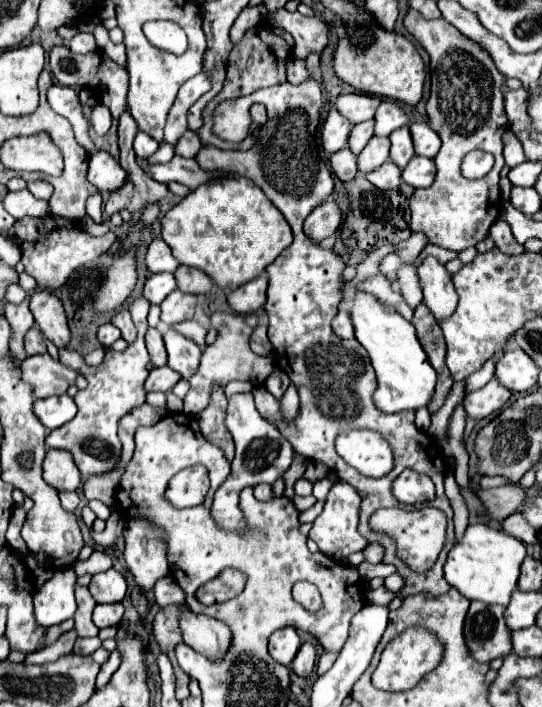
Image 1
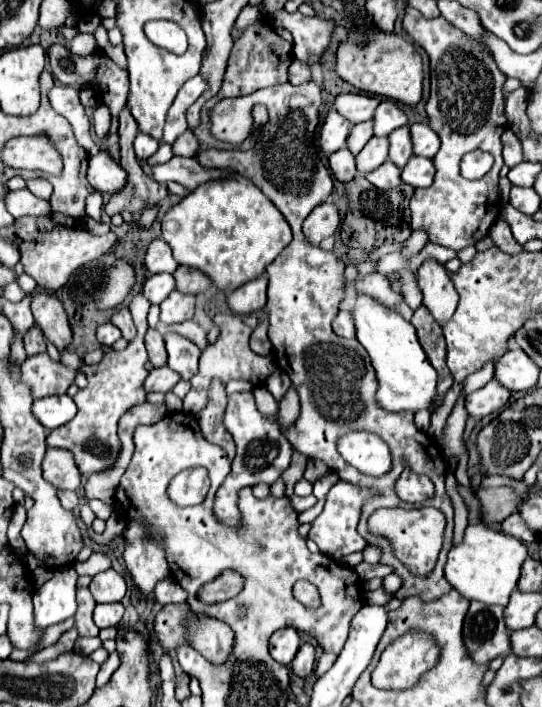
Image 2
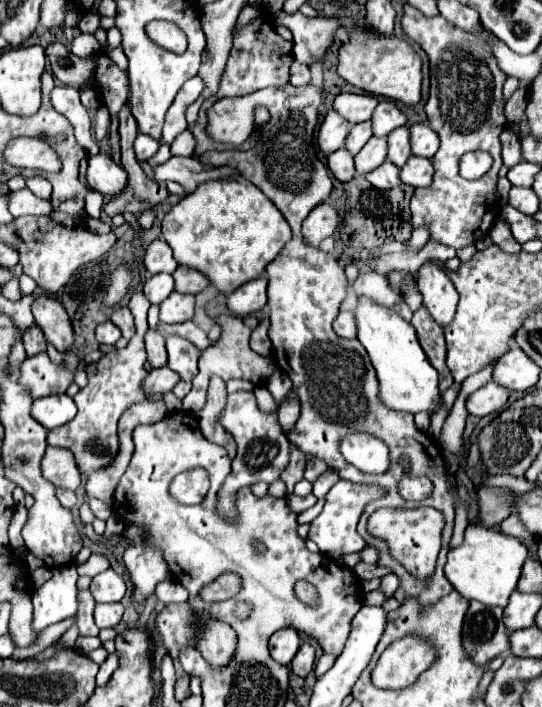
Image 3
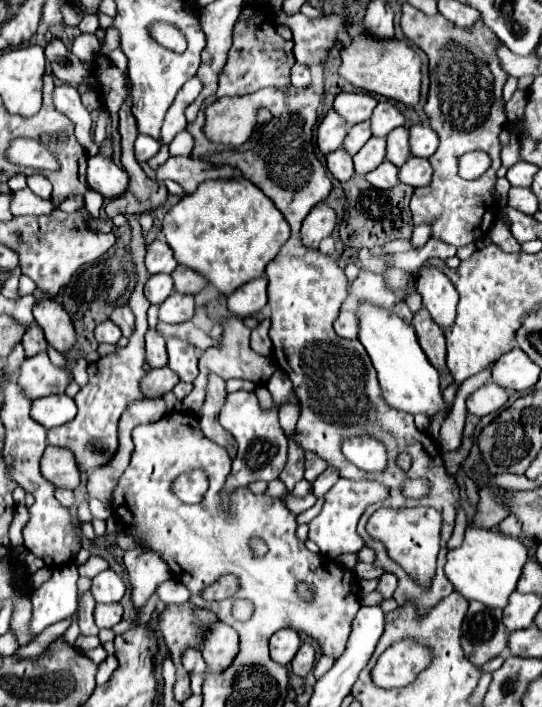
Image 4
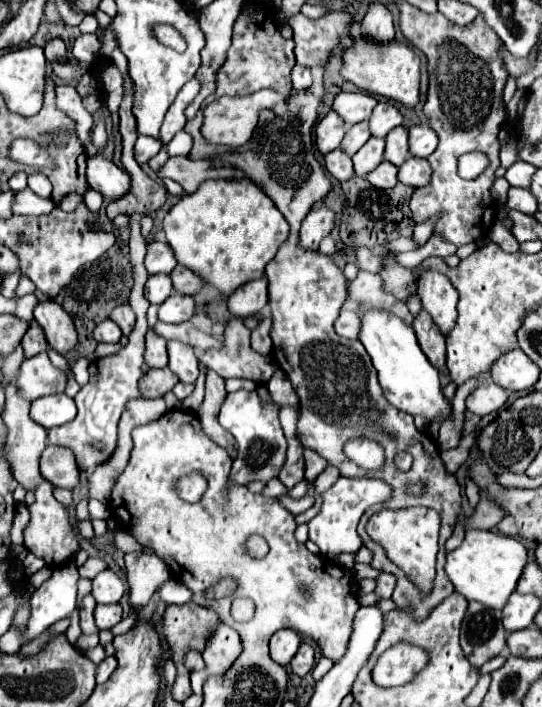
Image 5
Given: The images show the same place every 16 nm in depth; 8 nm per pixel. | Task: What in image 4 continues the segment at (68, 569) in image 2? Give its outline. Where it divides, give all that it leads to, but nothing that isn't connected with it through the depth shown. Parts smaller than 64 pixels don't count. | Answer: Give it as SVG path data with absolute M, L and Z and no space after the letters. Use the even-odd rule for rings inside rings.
M68 562L60 568L54 568L50 580L46 580L32 594L32 618L30 618L30 636L38 636L44 628L64 618L70 618L76 604L76 580L78 570L74 562Z

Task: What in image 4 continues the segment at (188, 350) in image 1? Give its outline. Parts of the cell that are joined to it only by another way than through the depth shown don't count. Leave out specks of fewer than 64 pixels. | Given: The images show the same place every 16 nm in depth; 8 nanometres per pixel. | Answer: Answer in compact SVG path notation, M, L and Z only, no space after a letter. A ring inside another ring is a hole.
M168 338L166 342L168 342L168 368L176 372L182 382L192 382L198 376L198 350L192 344L178 338Z

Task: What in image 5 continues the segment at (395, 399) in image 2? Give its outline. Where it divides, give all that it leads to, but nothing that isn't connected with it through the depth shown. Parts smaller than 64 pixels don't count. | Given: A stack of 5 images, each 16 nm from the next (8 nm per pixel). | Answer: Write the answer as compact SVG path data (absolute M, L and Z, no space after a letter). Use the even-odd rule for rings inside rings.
M364 310L360 318L360 342L368 350L374 368L378 370L378 380L386 400L406 414L424 416L428 422L442 424L450 420L452 404L442 394L438 372L420 350L412 326L404 324L398 316L384 310Z

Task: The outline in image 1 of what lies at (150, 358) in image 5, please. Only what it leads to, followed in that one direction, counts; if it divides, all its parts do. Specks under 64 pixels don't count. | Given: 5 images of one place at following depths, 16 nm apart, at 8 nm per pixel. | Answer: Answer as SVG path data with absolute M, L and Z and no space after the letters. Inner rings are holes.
M148 328L148 332L146 332L146 348L148 348L148 354L150 354L150 362L154 366L164 366L166 364L164 340L162 340L162 334L156 328Z

